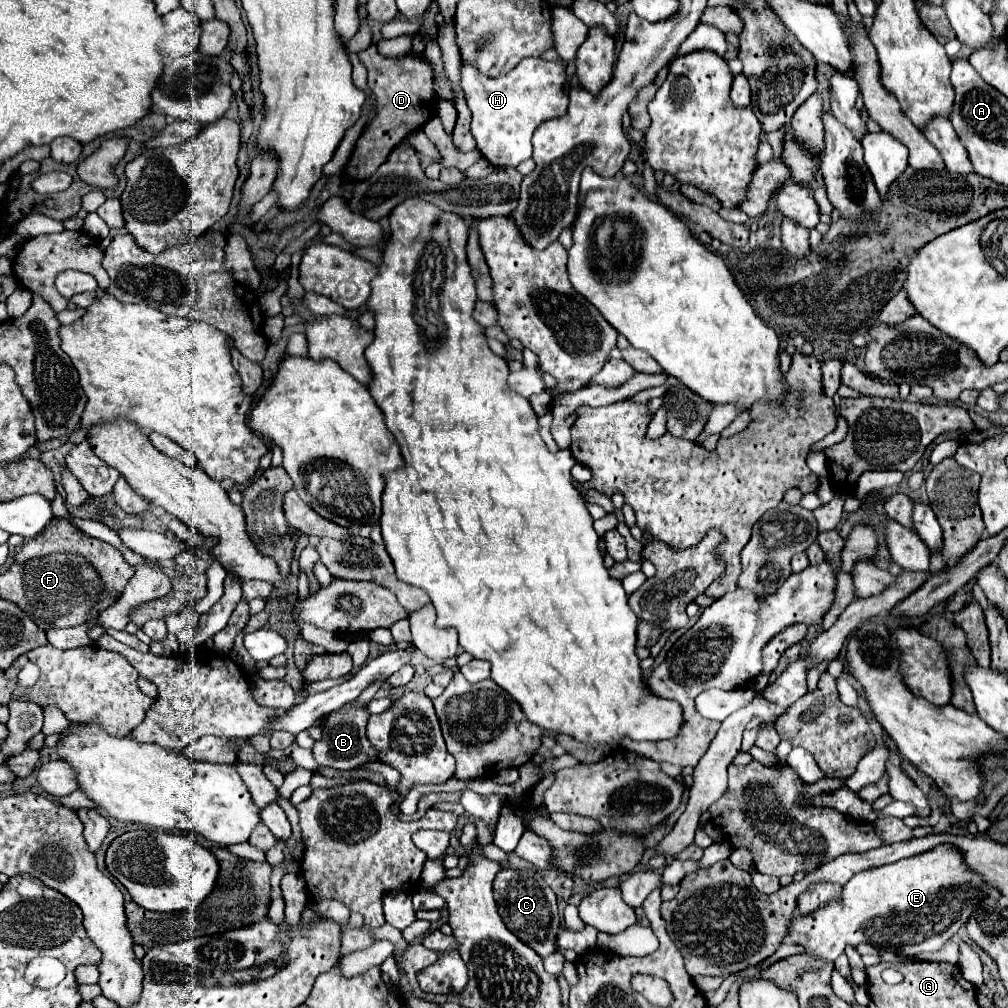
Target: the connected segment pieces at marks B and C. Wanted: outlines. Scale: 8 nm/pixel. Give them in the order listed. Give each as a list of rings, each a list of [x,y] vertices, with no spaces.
[[[345,704],[343,708],[331,712],[323,722],[321,740],[317,740],[313,746],[313,758],[317,760],[317,764],[337,768],[337,770],[353,770],[367,762],[375,762],[377,752],[375,748],[371,748],[371,742],[365,736],[369,716],[371,714],[367,706],[355,706],[355,704]]]
[[[503,868],[503,870],[499,870],[493,880],[493,892],[495,892],[499,916],[503,918],[505,926],[515,936],[519,936],[525,944],[529,944],[543,958],[547,954],[555,952],[555,936],[559,932],[557,896],[535,868]]]

